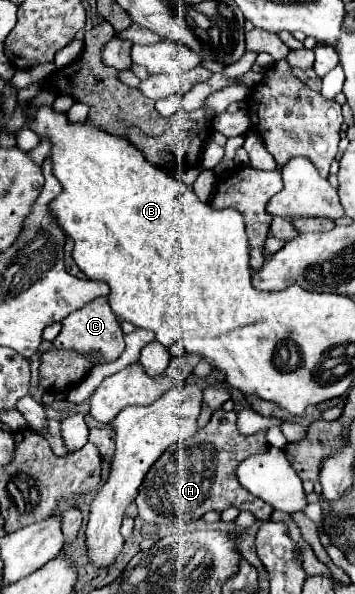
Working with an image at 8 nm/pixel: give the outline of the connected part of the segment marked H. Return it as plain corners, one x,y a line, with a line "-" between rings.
215,411
205,429
199,429
199,433
191,439
171,445
161,455
161,459
147,473
135,499
139,517
143,521
155,525
169,525
173,523
173,517
177,521
197,521
207,511
225,511
229,507
249,511
257,519
271,519
273,507
263,499
253,497
239,485
235,477
235,469
241,459
253,453
263,453
269,447
265,431
259,431
255,435
241,435
235,427
235,417
235,411

